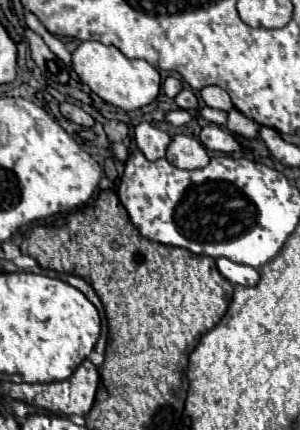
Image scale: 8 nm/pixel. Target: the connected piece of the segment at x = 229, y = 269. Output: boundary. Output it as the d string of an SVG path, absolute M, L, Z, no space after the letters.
M220 257L216 259L216 265L218 265L218 271L234 285L244 285L244 287L254 287L260 279L258 271L254 267L248 267L248 265L240 265L240 263L234 263L226 257Z

